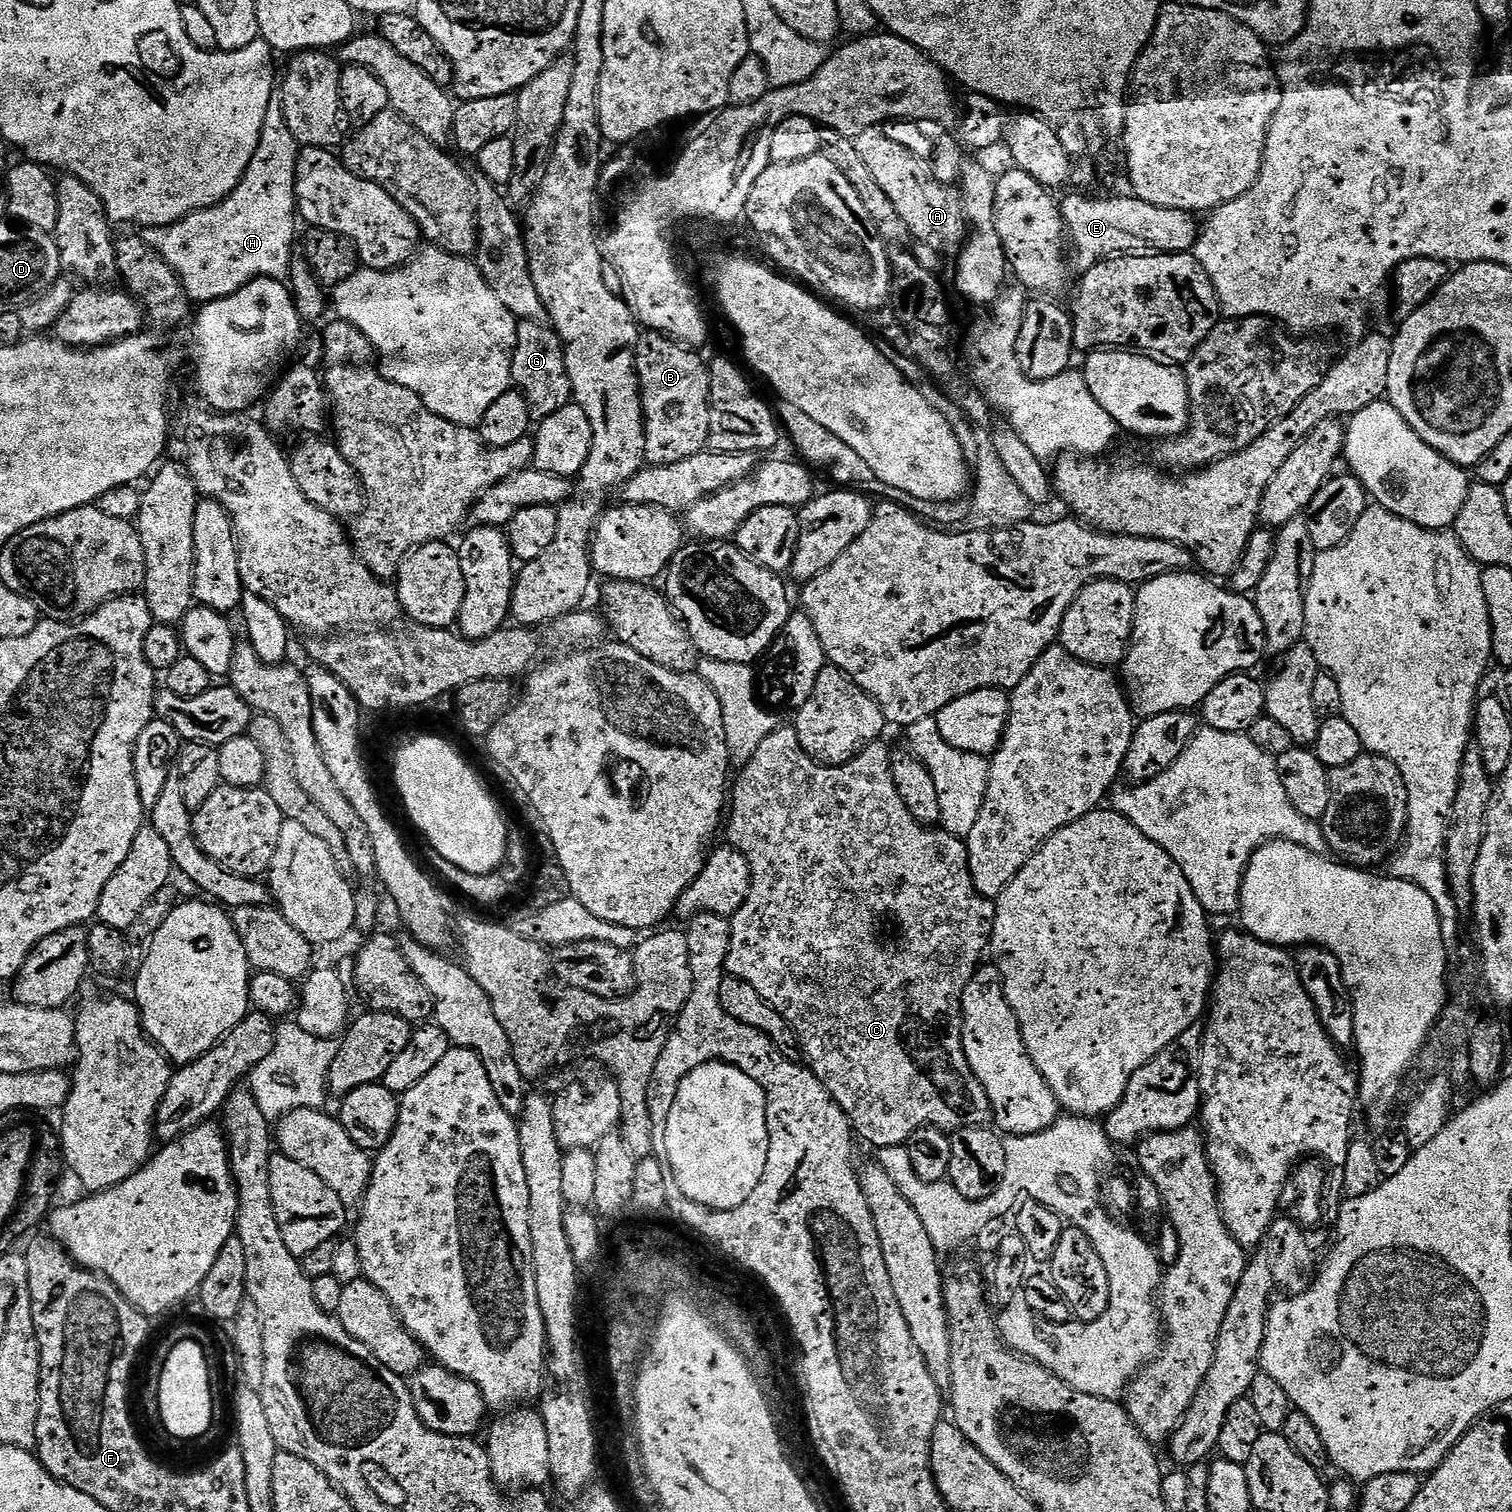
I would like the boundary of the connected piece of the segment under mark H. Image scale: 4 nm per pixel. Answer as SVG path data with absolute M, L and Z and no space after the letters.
M274 94L266 106L258 150L254 150L254 158L250 158L250 166L235 190L214 206L143 233L144 243L176 271L189 301L208 304L234 294L251 280L284 280L289 275L294 259L292 239L298 225L296 160L300 149L290 134L282 98Z

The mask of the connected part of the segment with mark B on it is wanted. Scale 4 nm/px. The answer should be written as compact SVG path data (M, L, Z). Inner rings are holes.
M645 331L641 335L636 347L636 377L640 383L640 401L644 407L644 433L646 434L646 450L644 451L645 461L649 465L669 464L670 462L682 462L682 458L690 458L694 454L705 451L708 448L708 435L710 434L710 374L708 364L699 356L699 351L685 346L674 339L661 336L658 332Z

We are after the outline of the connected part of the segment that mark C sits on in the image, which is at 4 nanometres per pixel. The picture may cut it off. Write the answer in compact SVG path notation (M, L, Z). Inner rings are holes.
M777 727L770 738L762 738L762 746L758 746L758 750L754 750L754 754L741 767L744 769L740 777L737 780L735 777L730 788L730 811L726 816L727 843L744 855L752 875L747 902L730 917L732 933L727 975L750 982L750 986L754 986L754 990L758 990L758 994L762 994L762 998L766 998L766 1002L774 1006L782 1018L786 1018L796 1034L799 1051L804 1051L803 1059L807 1067L847 1114L853 1133L859 1139L861 1136L866 1143L873 1144L876 1150L907 1145L910 1134L919 1128L941 1128L951 1134L963 1128L985 1127L992 1120L990 1098L986 1098L982 1082L978 1082L974 1070L970 1070L970 1062L966 1062L962 994L989 951L996 917L995 903L989 897L978 894L972 881L967 843L939 827L920 824L914 814L906 810L906 802L902 802L902 794L898 794L898 786L894 786L893 749L887 748L884 743L883 739L875 740L845 764L821 766L802 750L795 727ZM887 916L893 916L900 923L900 932L904 935L900 945L887 944L880 933Z

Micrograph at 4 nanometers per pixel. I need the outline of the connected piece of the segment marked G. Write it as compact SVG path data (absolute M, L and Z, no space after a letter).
M521 320L516 326L516 345L512 351L512 384L524 395L533 421L558 414L573 403L570 374L564 361L564 344L556 329L539 320Z

